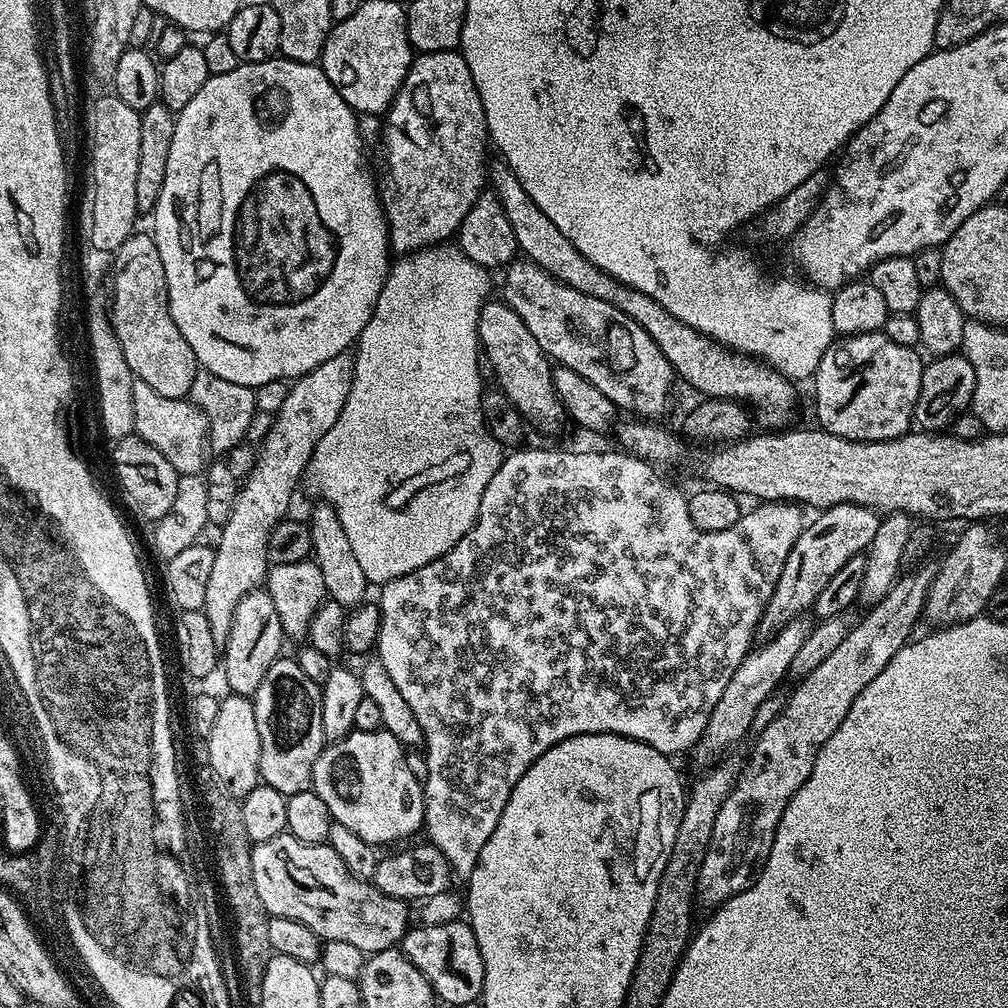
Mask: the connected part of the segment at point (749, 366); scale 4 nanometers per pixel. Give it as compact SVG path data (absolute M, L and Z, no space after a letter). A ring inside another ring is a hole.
M503 159L489 163L486 168L486 180L491 191L495 192L498 202L502 206L506 219L510 222L510 230L514 230L517 249L527 259L533 260L542 270L546 270L556 280L561 280L566 286L578 290L582 294L590 294L590 298L598 298L634 318L650 338L666 354L666 362L670 362L673 373L680 376L692 388L697 388L704 398L714 400L738 400L754 413L757 425L761 424L764 430L784 430L789 427L792 415L796 412L796 388L797 385L776 372L763 360L746 356L742 352L733 352L731 348L725 348L717 344L710 336L704 336L696 329L686 326L678 318L674 318L661 304L654 302L648 294L642 294L640 290L627 288L625 284L618 282L613 276L606 274L601 268L594 266L580 251L542 214L542 210L522 190L522 182L512 172L512 167L504 163Z

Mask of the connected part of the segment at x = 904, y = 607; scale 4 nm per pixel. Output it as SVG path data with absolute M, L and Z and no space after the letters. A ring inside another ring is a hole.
M916 566L905 571L897 579L892 589L885 597L873 605L866 616L860 616L856 625L842 638L842 646L837 646L834 654L826 658L810 674L799 677L796 689L788 694L784 701L784 708L765 728L759 729L760 737L748 756L748 761L743 761L740 776L736 785L730 790L726 802L718 810L718 818L714 818L714 834L710 838L710 846L706 850L706 859L702 862L702 870L698 872L698 886L696 887L696 902L701 909L715 910L721 904L725 904L730 898L737 896L742 890L746 890L756 879L763 863L768 859L772 849L772 839L778 830L778 822L782 822L782 814L794 798L794 794L810 778L814 770L814 762L822 750L824 743L842 726L842 718L850 714L850 706L854 706L854 698L886 670L888 663L902 650L904 645L913 639L912 631L916 623L921 623L924 615L924 603L928 600L928 591L932 585L932 579L936 576L937 569L929 566Z

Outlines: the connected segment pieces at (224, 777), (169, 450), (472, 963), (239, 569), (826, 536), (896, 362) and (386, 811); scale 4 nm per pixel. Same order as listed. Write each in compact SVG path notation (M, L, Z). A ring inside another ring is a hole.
M235 694L225 697L220 700L218 718L214 718L214 730L210 730L206 738L208 765L232 796L243 798L261 783L258 722L254 718L254 706L249 697Z
M133 379L134 386L134 422L135 435L141 436L146 443L154 446L170 466L181 474L196 474L201 471L204 459L210 456L208 443L208 423L202 410L196 407L191 400L185 398L162 398L158 390L146 386L146 382Z
M463 919L449 924L428 924L425 928L409 927L402 941L402 951L418 966L431 983L439 1001L452 1006L468 1006L481 999L485 986L485 966L481 951L472 933L472 925ZM461 920L461 921L460 921Z
M351 351L334 354L330 362L322 362L305 376L299 377L284 396L280 409L274 412L272 428L259 445L254 456L252 471L243 481L234 502L233 512L219 529L220 541L215 541L214 567L206 585L206 602L202 611L210 624L217 646L228 641L234 610L246 594L257 591L265 583L268 570L268 539L274 526L289 515L296 483L301 483L318 442L338 422L350 386L354 382L354 356Z
M839 504L823 509L817 516L820 517L813 524L812 521L805 523L798 542L794 542L786 558L778 586L774 588L774 594L756 627L756 636L761 641L772 639L790 621L803 617L811 609L826 582L830 582L830 578L834 578L850 558L867 552L882 519L881 513L857 504Z
M883 331L833 339L822 354L822 362L814 377L816 383L816 420L823 431L847 440L893 440L913 427L916 403L922 386L925 361L916 348L894 342Z
M353 730L346 738L329 743L314 762L311 791L326 802L333 821L346 830L354 830L358 838L370 845L392 844L395 840L404 840L416 831L424 828L424 785L421 777L404 757L406 748L393 734L379 732L357 732Z

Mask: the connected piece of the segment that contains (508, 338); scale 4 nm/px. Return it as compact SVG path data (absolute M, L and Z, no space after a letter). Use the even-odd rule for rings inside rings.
M489 299L484 307L480 309L480 321L476 323L476 335L478 337L479 347L490 358L494 365L495 383L499 391L510 398L510 402L529 425L537 424L544 432L556 432L560 428L560 423L565 423L566 413L559 394L554 390L554 378L552 377L553 361L548 359L548 355L538 346L538 341L534 339L534 334L526 330L526 322L518 318L518 314L503 299Z

